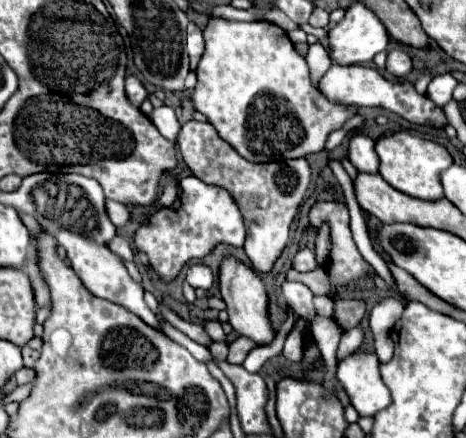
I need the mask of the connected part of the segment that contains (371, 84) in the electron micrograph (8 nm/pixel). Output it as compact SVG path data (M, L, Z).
M356 65L356 67L330 67L326 75L320 79L320 91L326 99L332 99L334 103L344 103L344 105L356 105L356 107L382 107L390 109L392 113L404 117L410 123L416 125L426 125L426 127L436 127L444 129L448 125L448 119L442 111L442 107L434 105L426 95L420 95L410 81L398 81L392 83L384 79L376 69Z

